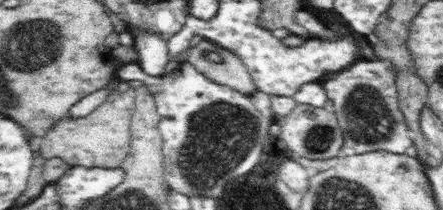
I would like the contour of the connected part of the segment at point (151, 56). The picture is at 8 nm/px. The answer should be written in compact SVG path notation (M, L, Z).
M129 27L129 32L134 36L133 48L139 52L138 65L147 75L161 76L170 61L168 41L157 34L149 34L147 30L139 30L136 27Z

